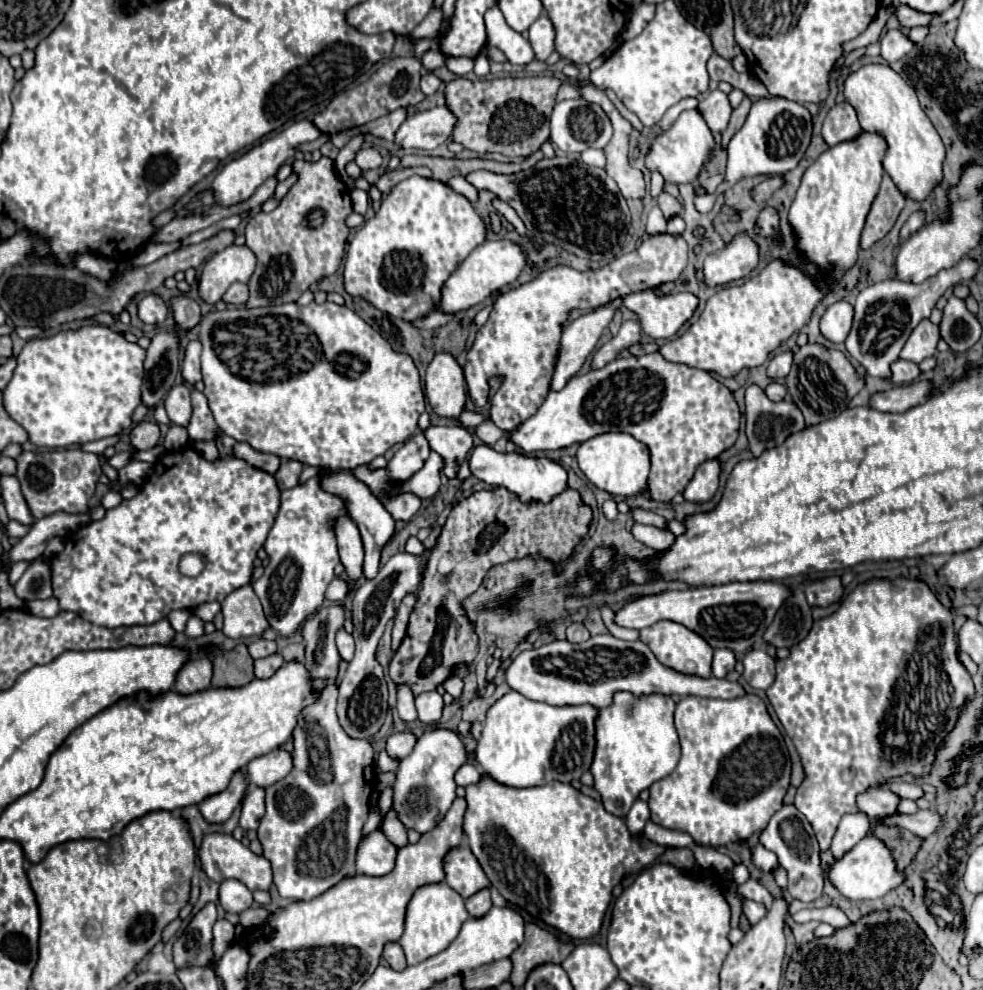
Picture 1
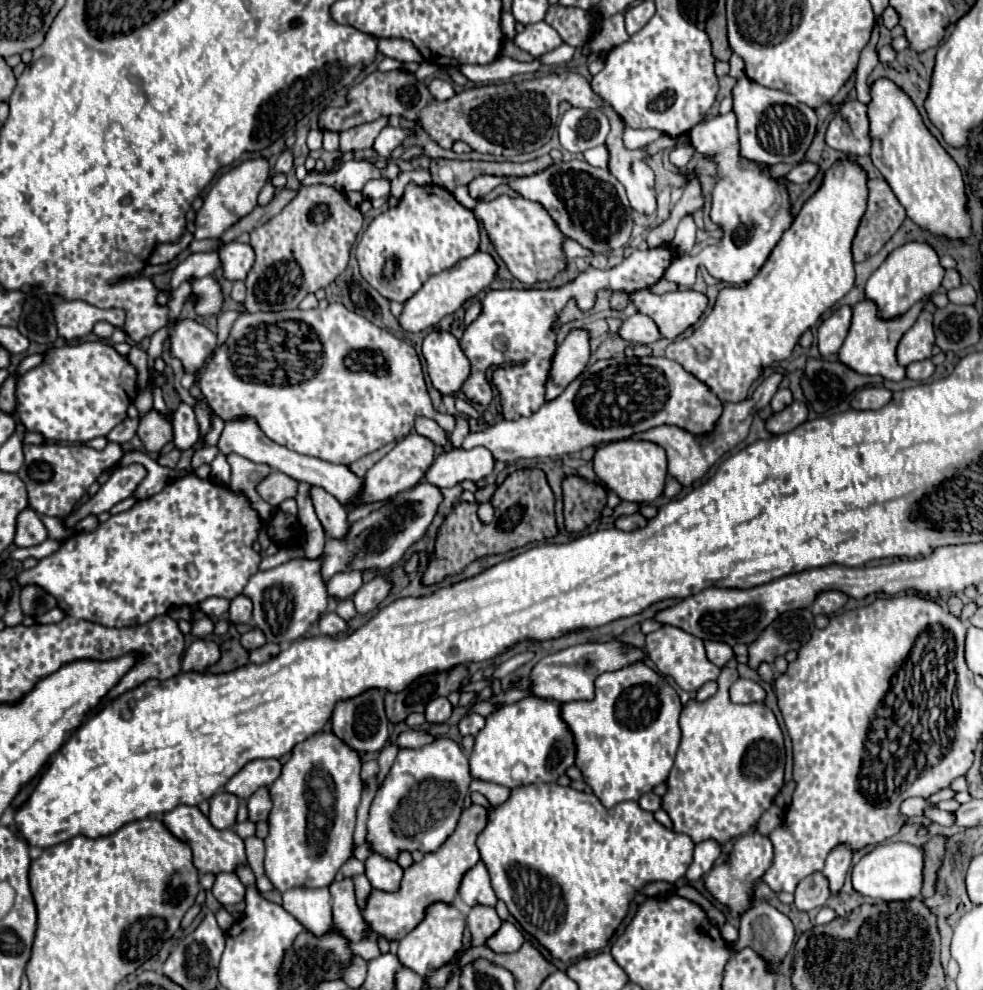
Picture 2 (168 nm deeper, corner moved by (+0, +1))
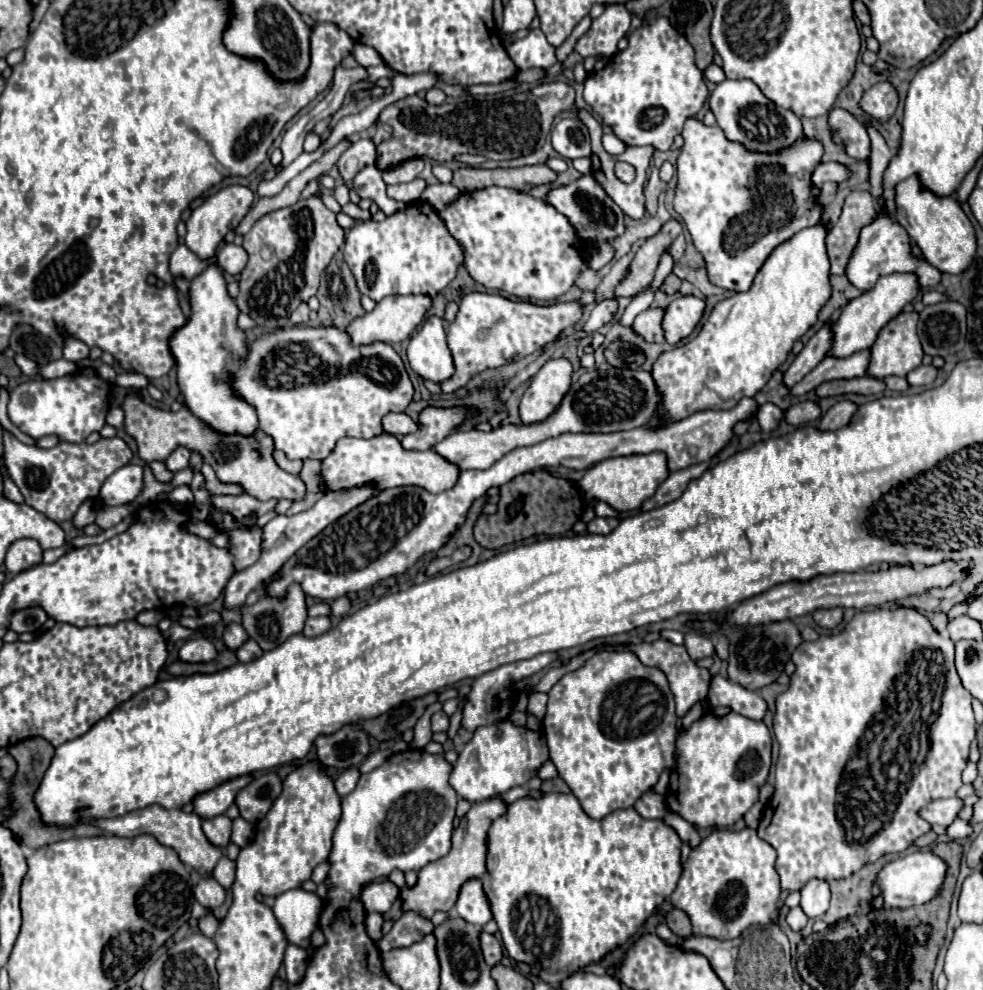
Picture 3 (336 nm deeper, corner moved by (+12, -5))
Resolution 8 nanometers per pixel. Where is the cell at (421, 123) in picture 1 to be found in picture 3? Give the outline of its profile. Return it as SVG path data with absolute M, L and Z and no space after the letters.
M360 139L356 143L352 143L338 159L336 167L340 171L340 177L350 183L356 173L368 165L372 165L376 161L376 145L370 139Z

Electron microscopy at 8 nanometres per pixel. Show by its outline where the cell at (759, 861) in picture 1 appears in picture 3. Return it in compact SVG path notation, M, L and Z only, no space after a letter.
M714 829L690 851L670 903L690 917L692 933L698 937L736 939L750 925L778 923L782 901L774 863L776 849L760 839L756 829Z

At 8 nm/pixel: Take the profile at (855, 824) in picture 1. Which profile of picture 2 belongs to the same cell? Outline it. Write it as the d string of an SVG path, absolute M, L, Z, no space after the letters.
M840 843L840 847L834 847L826 859L826 865L822 869L822 873L828 877L830 881L830 891L838 891L844 883L844 877L852 865L852 847L848 847L846 843Z

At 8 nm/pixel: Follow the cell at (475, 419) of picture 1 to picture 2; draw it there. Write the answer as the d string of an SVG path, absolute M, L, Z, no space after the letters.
M330 303L326 309L310 309L310 311L302 311L302 309L286 309L286 311L278 311L278 313L244 313L240 315L232 329L230 335L226 339L226 343L218 345L214 355L210 357L208 367L204 369L204 373L198 379L200 391L206 399L206 403L212 407L212 411L222 419L222 421L232 421L232 419L256 419L258 427L268 435L268 439L272 439L274 443L288 447L290 451L302 453L302 455L310 455L310 457L318 457L330 463L342 463L342 465L350 465L354 461L358 461L360 457L384 447L386 443L392 441L400 441L402 437L406 437L412 429L414 429L414 421L418 417L430 417L434 419L445 431L452 432L455 427L455 419L448 414L438 413L434 411L430 397L428 397L428 389L424 383L424 375L422 375L422 365L420 359L414 351L412 345L408 345L406 341L398 339L396 335L376 327L374 323L370 323L368 319L348 311L342 303Z

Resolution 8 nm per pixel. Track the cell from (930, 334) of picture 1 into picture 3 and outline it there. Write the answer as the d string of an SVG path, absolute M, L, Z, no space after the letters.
M898 313L894 319L890 319L884 329L878 333L878 339L870 347L870 363L868 363L868 375L876 379L884 379L890 375L906 377L910 371L922 365L922 345L916 333L916 323L918 323L918 313Z

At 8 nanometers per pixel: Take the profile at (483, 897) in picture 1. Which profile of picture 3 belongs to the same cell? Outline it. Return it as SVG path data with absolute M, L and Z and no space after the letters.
M482 931L482 935L480 935L480 945L482 945L484 959L486 959L486 963L488 963L490 967L492 967L492 965L498 965L498 963L502 961L502 957L504 957L502 945L498 943L498 939L496 939L494 935Z

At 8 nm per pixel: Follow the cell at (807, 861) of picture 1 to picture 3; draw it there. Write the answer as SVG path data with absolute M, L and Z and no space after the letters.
M794 907L794 909L788 911L786 921L788 921L788 925L790 925L792 931L802 931L806 927L806 923L808 923L808 917L802 913L800 907Z

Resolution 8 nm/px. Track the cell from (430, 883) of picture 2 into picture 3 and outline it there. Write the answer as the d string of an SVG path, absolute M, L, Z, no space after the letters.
M488 799L482 803L472 803L470 811L464 819L460 819L458 829L454 829L452 835L452 849L446 857L428 863L424 869L418 871L418 883L416 887L404 887L400 891L400 899L404 901L404 911L412 909L422 913L424 917L432 917L434 911L450 911L456 905L456 897L460 893L460 887L468 879L480 879L486 873L486 841L488 841L488 829L494 819L502 817L506 813L508 805L506 801Z

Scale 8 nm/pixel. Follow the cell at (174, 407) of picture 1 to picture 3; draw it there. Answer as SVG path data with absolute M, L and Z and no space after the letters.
M178 447L168 459L166 459L166 469L176 473L176 471L182 471L188 467L188 459L190 459L190 451L184 449L184 447Z

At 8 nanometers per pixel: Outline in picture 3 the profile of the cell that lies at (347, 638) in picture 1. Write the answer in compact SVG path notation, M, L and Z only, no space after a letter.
M308 617L306 627L304 627L304 635L316 637L316 635L326 633L328 629L330 629L330 617Z

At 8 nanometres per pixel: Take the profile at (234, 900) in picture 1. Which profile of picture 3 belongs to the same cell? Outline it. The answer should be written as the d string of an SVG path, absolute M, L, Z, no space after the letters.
M206 877L206 879L198 881L198 885L194 887L194 895L196 895L196 901L200 905L204 905L208 909L214 909L214 907L220 907L224 903L226 891L216 879Z

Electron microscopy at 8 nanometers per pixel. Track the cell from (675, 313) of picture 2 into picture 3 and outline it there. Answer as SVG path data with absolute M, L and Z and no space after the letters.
M678 297L666 307L662 329L668 343L678 343L688 337L702 319L706 303L698 297Z

